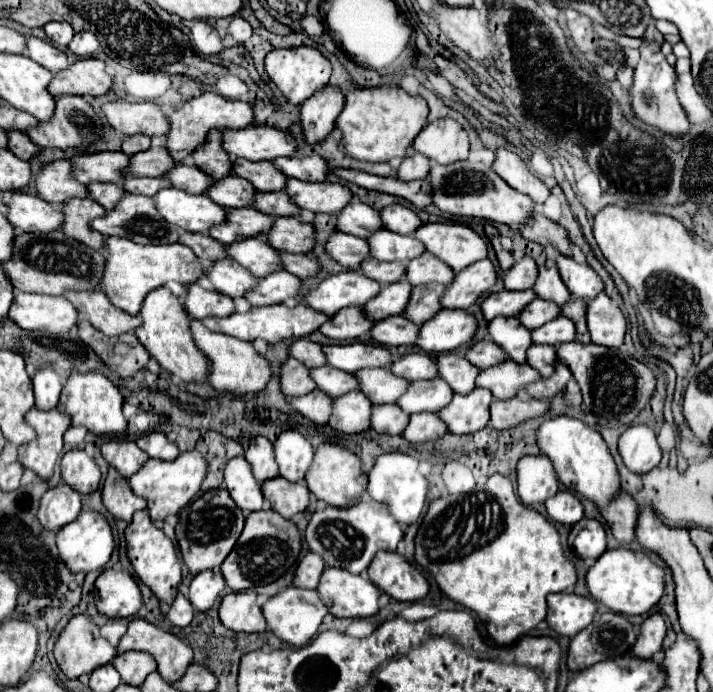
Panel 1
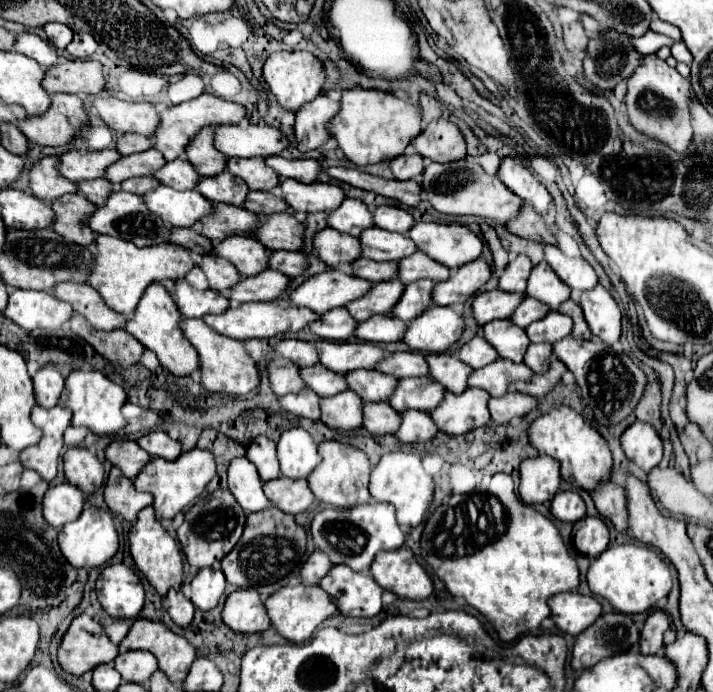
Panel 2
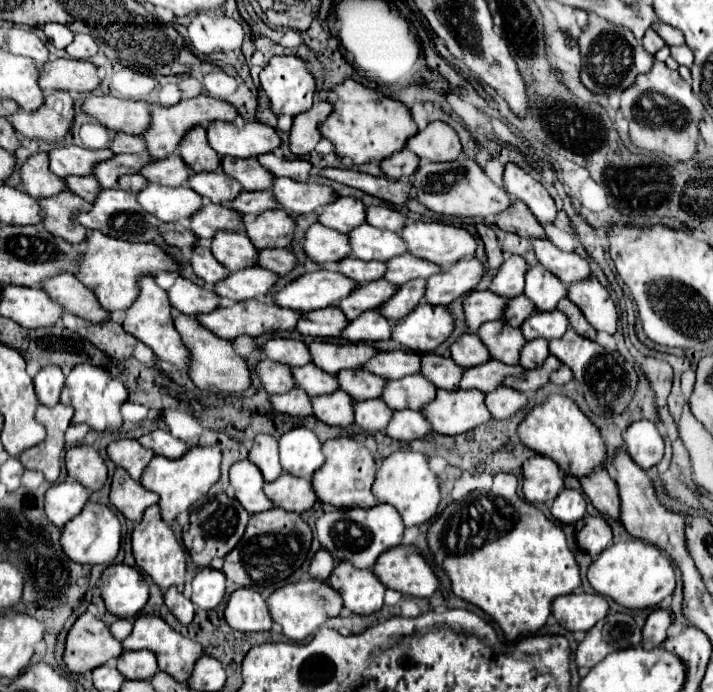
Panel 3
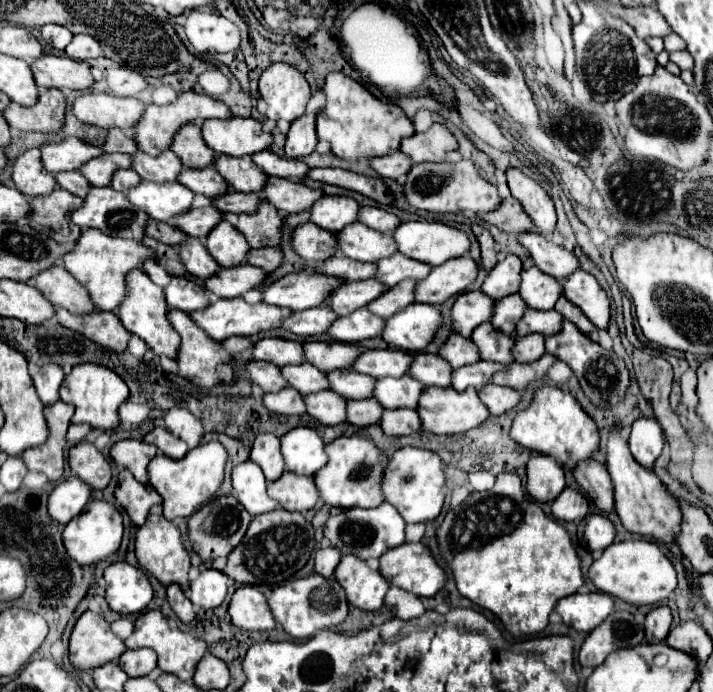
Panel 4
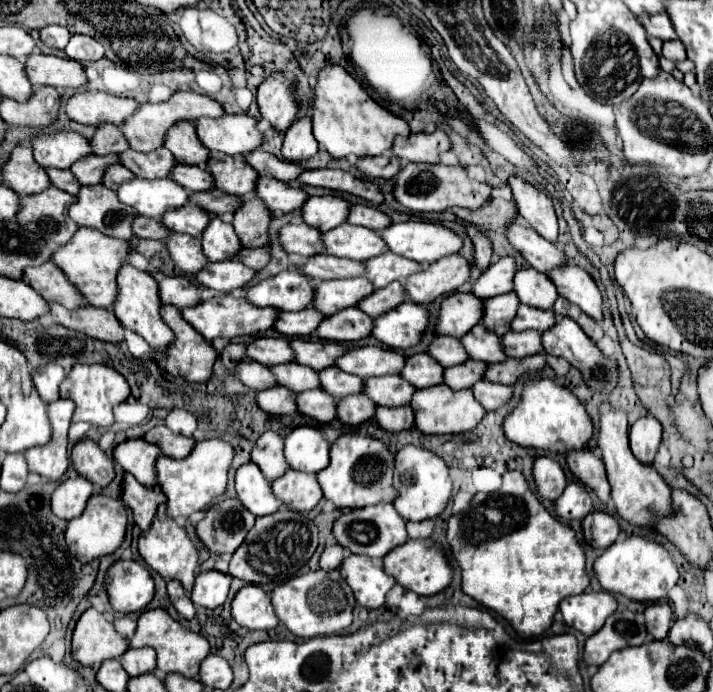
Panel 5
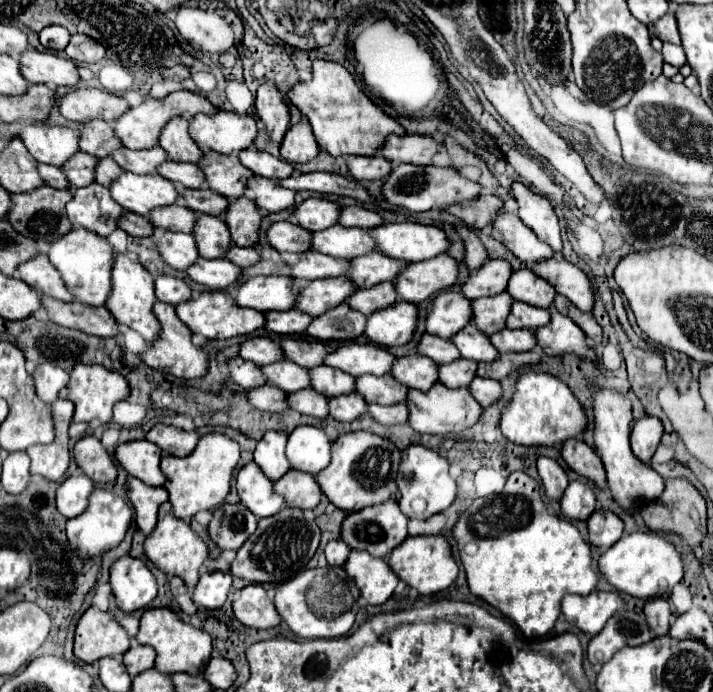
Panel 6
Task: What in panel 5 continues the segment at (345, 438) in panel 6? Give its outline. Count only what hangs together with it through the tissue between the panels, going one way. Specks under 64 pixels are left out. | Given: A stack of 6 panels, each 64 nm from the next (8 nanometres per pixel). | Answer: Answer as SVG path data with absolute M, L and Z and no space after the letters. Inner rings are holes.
M342 434L330 446L330 464L320 470L316 478L326 500L340 510L352 510L380 502L392 502L396 498L396 490L392 488L392 472L394 454L384 442L364 434Z

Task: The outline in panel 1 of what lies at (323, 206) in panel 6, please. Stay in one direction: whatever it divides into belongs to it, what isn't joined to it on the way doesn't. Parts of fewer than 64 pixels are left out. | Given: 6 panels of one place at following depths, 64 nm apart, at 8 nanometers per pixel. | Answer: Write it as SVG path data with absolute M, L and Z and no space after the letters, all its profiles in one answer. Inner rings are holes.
M354 200L338 214L338 230L358 238L368 238L382 228L384 224L380 220L380 212L360 200Z

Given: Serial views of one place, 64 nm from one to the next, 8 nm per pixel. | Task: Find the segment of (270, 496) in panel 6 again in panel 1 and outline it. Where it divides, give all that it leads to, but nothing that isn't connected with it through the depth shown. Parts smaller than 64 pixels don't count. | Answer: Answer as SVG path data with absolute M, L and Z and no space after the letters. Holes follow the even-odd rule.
M236 456L236 460L230 460L226 464L224 484L232 500L244 514L264 508L264 496L260 492L260 484L254 480L250 464L246 464L244 456Z

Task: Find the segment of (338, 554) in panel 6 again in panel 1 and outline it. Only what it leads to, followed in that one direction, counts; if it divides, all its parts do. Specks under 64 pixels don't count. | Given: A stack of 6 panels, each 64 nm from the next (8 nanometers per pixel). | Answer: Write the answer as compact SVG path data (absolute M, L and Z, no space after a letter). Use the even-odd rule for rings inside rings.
M308 552L308 554L300 560L300 564L298 564L298 568L296 568L296 572L294 572L292 584L298 586L298 588L316 588L320 576L322 576L322 572L324 572L324 568L326 568L324 560L320 560L320 556Z

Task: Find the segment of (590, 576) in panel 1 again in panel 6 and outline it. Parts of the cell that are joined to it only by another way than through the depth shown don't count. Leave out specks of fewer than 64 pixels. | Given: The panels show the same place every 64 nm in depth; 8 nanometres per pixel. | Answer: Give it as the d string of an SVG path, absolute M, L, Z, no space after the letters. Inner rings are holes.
M632 532L622 536L600 556L598 570L614 590L646 600L670 594L672 588L682 580L680 552L674 548L672 538L660 532Z

